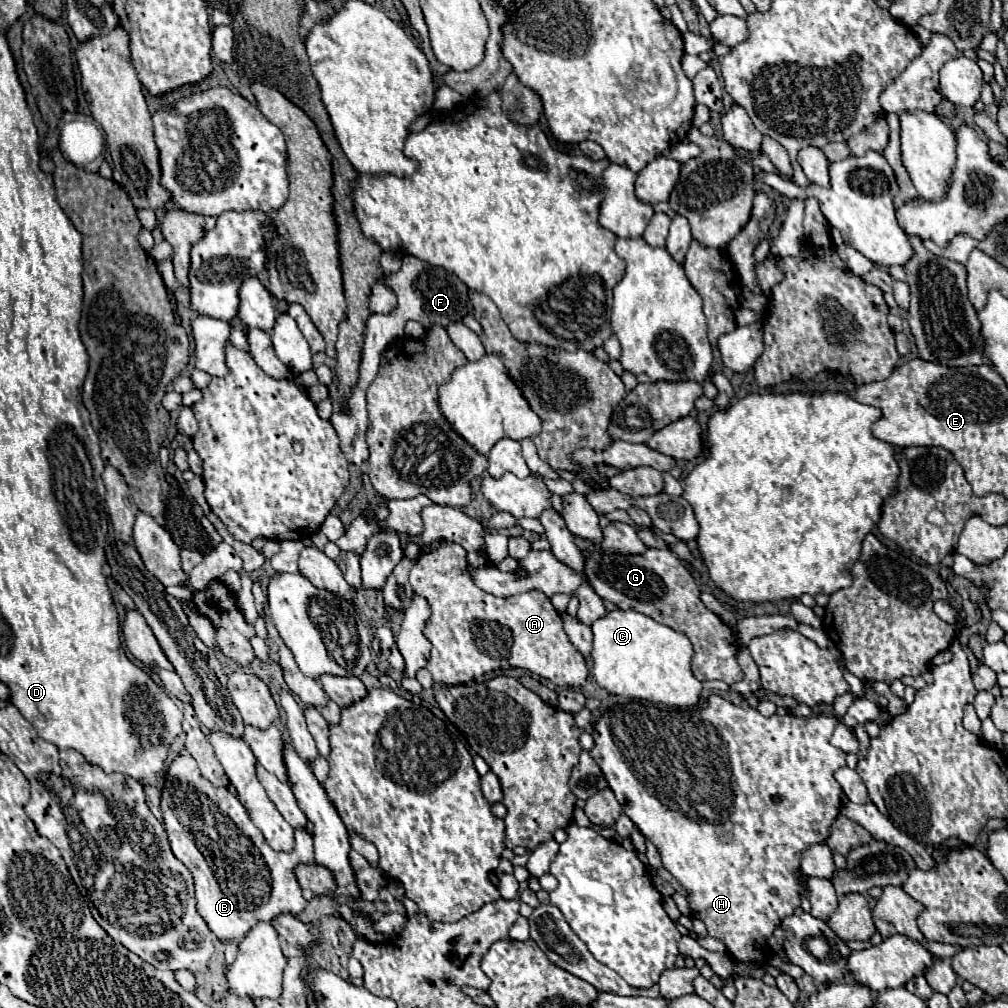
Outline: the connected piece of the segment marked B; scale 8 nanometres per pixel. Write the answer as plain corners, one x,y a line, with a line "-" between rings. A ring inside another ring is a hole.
187,750
177,754
165,774
161,812
173,854
193,874
197,910
221,942
241,942
257,922
305,910
307,900
295,876
299,862
313,862
313,838
305,828
295,850
271,850
243,804
227,788
211,786

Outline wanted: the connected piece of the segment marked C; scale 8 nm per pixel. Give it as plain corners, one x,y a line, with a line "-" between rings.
611,610
593,622
593,678
609,694
695,708
703,684
691,674
689,638
637,610

